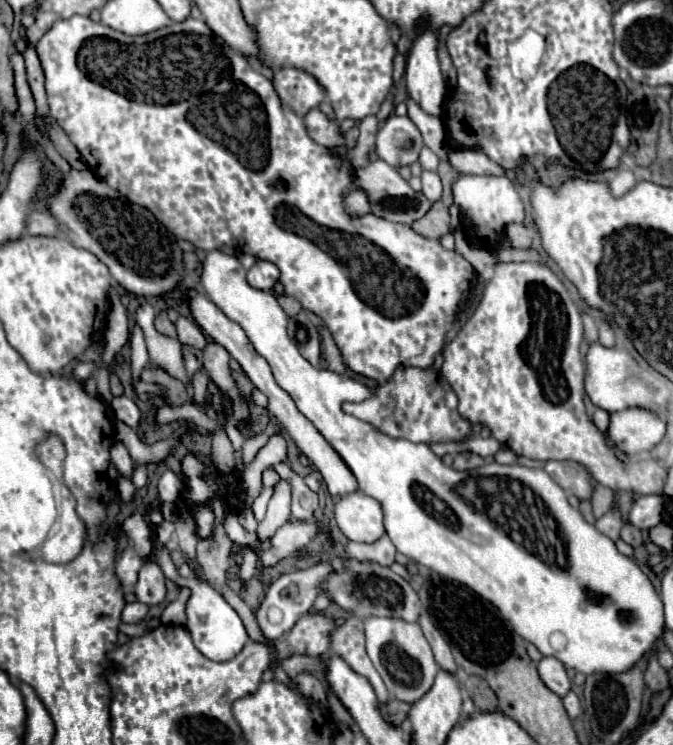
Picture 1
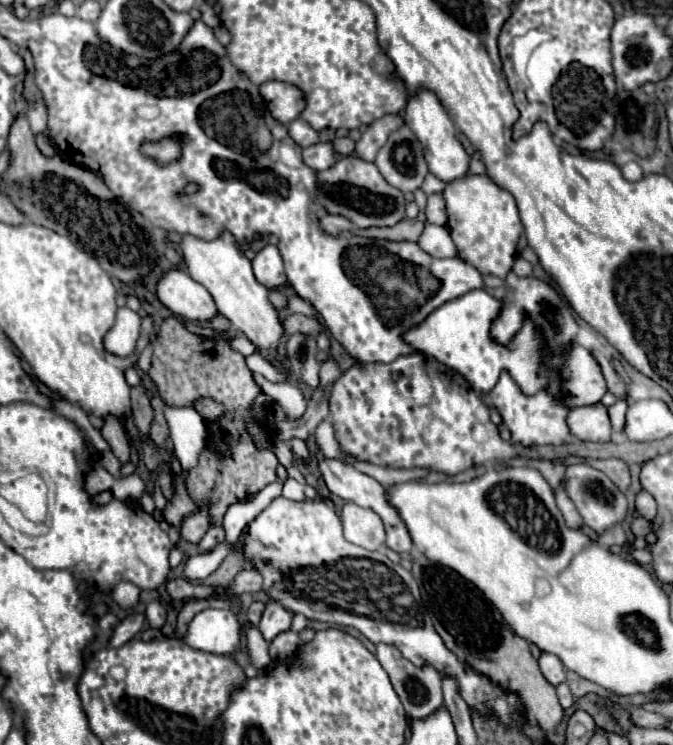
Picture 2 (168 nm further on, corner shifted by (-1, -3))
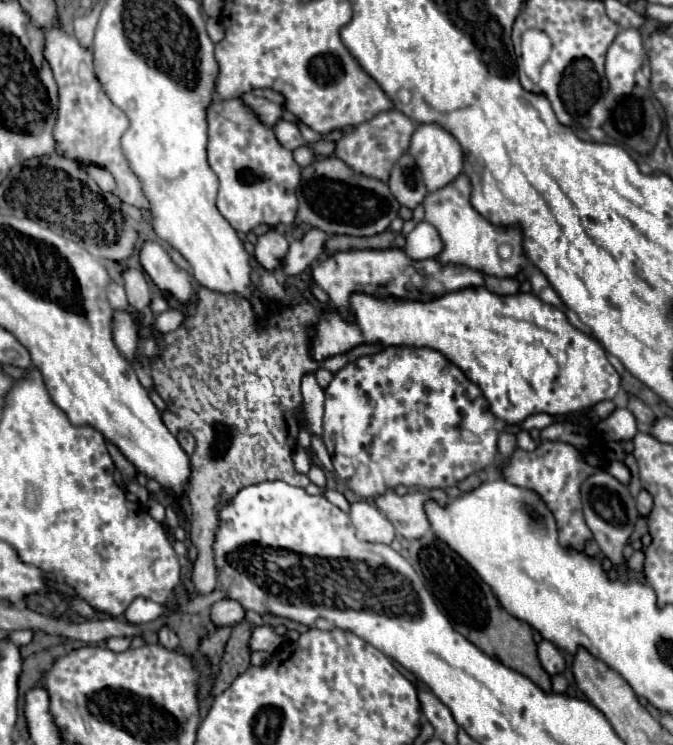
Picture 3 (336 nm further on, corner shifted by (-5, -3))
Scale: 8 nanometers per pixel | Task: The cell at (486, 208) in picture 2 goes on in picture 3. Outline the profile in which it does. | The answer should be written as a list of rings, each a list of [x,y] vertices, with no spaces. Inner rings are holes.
[[[461,172],[451,184],[447,184],[441,190],[435,190],[433,194],[427,194],[423,204],[425,204],[425,220],[431,222],[441,238],[443,238],[443,252],[439,254],[439,260],[443,264],[453,262],[453,264],[463,264],[473,270],[485,272],[487,276],[497,276],[497,278],[507,278],[507,276],[517,276],[521,270],[521,264],[527,264],[527,256],[523,252],[523,232],[519,226],[495,226],[487,218],[483,218],[469,202],[471,198],[471,180],[465,172]],[[501,244],[509,244],[513,248],[511,258],[503,260],[497,252]]]

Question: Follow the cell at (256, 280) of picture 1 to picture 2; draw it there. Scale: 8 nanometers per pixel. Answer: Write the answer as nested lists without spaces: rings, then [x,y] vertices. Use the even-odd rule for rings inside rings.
[[[273,244],[263,246],[255,258],[253,258],[253,274],[255,278],[269,290],[283,286],[287,282],[283,260],[279,254],[279,248]]]

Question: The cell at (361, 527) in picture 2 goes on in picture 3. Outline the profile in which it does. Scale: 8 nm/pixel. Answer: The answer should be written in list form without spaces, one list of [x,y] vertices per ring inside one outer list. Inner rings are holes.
[[[355,502],[351,504],[351,522],[357,530],[357,538],[365,542],[379,542],[379,544],[391,544],[395,538],[393,524],[381,516],[379,508],[373,502]]]

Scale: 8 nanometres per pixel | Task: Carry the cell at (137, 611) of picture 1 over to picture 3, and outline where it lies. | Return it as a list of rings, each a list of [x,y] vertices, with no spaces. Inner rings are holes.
[[[119,636],[119,638],[109,638],[107,640],[107,648],[113,650],[113,652],[123,652],[131,646],[131,636]]]

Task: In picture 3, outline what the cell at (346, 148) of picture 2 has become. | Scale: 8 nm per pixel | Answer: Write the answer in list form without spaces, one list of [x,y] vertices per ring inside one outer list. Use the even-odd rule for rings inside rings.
[[[319,140],[315,144],[309,144],[317,156],[331,156],[335,152],[335,142],[327,142],[327,140]]]

